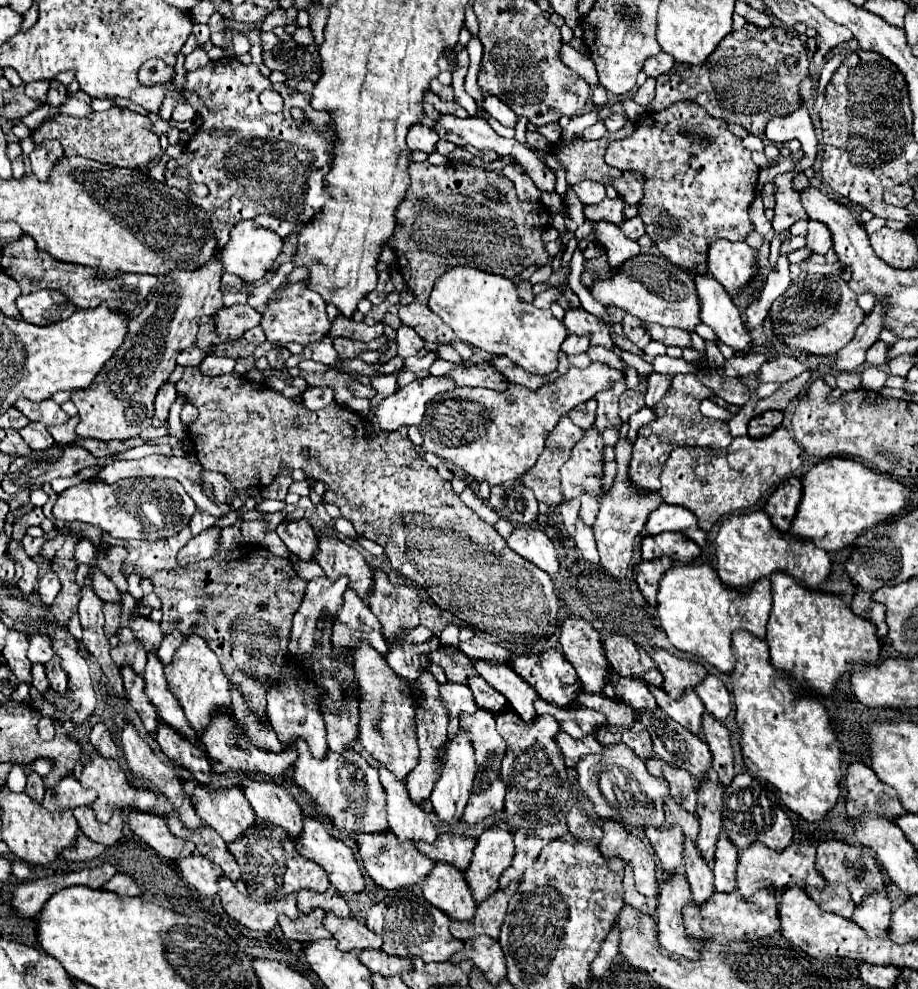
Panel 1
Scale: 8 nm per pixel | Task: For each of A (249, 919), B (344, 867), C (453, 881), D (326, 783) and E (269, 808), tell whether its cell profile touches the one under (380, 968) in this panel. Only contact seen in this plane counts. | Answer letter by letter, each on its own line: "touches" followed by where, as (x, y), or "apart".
A: apart
B: apart
C: apart
D: apart
E: apart

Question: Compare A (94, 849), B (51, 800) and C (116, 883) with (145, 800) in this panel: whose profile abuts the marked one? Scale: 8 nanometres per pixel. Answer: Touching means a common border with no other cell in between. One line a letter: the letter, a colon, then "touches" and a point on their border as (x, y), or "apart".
A: apart
B: touches (90, 788)
C: apart

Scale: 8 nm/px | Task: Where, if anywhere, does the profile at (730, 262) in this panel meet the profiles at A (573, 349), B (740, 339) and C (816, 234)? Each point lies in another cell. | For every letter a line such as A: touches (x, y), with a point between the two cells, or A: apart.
A: apart
B: touches (720, 284)
C: apart

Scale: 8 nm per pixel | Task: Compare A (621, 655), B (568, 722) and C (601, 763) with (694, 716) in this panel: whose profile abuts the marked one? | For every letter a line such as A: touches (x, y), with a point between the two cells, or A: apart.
A: touches (655, 685)
B: apart
C: apart

